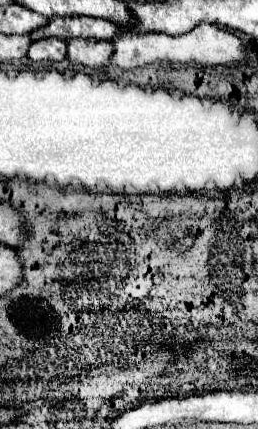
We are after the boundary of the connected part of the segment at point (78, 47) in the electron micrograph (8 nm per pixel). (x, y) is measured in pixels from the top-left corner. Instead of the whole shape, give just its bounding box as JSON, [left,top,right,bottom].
[67,39,113,67]

